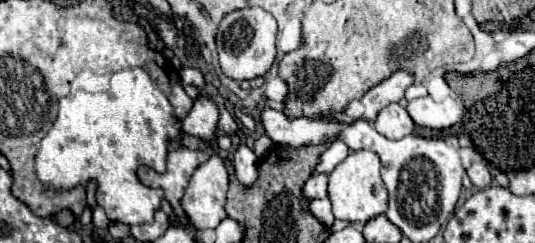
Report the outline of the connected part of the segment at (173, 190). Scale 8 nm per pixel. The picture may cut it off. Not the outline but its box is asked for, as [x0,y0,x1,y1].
[160,145,214,223]

